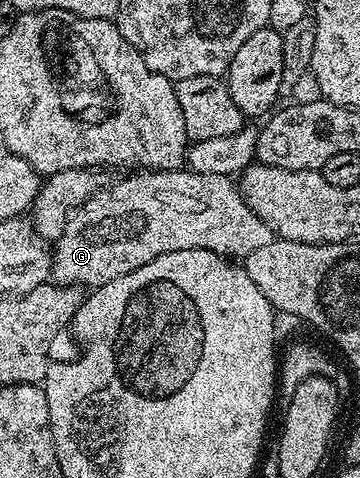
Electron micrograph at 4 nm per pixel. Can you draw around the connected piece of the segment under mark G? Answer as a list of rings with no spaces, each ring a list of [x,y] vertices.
[[[146,171],[129,175],[117,184],[106,185],[91,195],[86,203],[66,218],[63,233],[55,240],[52,252],[52,282],[62,288],[96,289],[115,277],[123,277],[155,257],[179,249],[207,249],[222,257],[244,257],[263,249],[273,240],[273,230],[253,212],[241,195],[240,186],[230,176],[179,171]]]

